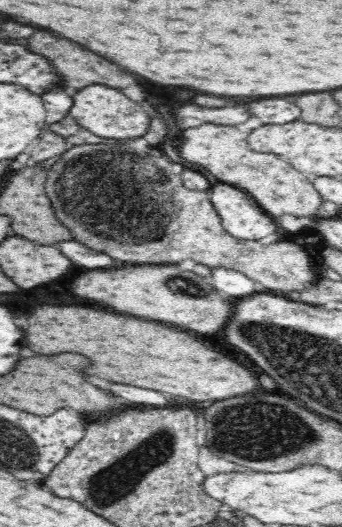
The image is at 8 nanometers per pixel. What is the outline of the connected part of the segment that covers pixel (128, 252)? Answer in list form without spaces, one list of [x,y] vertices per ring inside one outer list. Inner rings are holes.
[[[80,144],[70,145],[59,161],[55,162],[49,169],[47,169],[47,179],[44,185],[47,197],[52,202],[52,208],[56,212],[56,218],[74,234],[74,238],[78,242],[82,242],[84,246],[88,246],[90,250],[98,250],[108,254],[114,260],[122,260],[122,262],[136,262],[136,264],[176,264],[186,259],[194,260],[198,264],[204,264],[211,269],[224,267],[231,271],[237,271],[244,276],[251,278],[254,282],[262,282],[266,288],[272,290],[282,290],[282,294],[291,295],[294,290],[300,292],[308,287],[311,287],[320,278],[320,267],[317,266],[310,257],[306,249],[302,245],[295,242],[284,242],[284,240],[273,244],[261,244],[259,241],[251,241],[234,238],[230,236],[224,229],[222,229],[222,222],[219,222],[219,216],[215,213],[214,207],[211,205],[211,194],[206,190],[188,190],[182,184],[182,171],[186,167],[179,163],[166,160],[164,156],[152,156],[152,154],[142,154],[142,152],[134,152],[134,149],[129,144]]]

